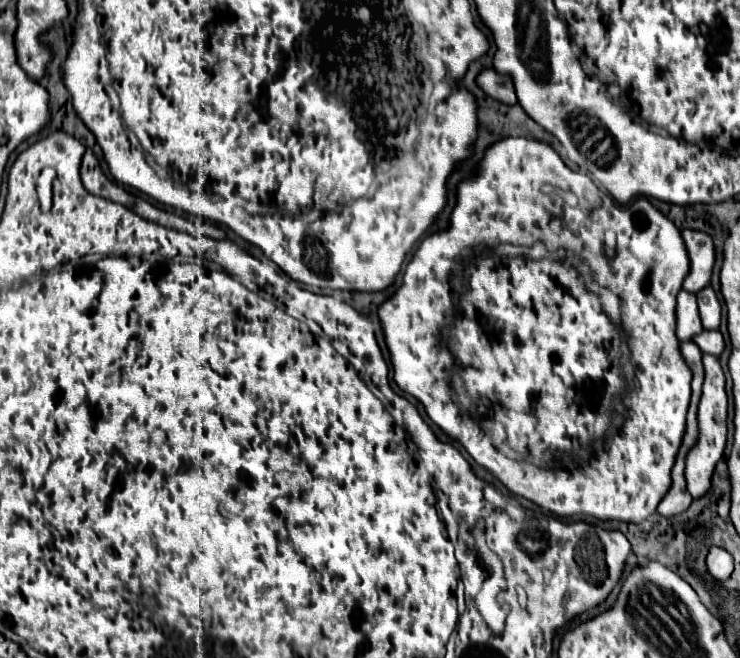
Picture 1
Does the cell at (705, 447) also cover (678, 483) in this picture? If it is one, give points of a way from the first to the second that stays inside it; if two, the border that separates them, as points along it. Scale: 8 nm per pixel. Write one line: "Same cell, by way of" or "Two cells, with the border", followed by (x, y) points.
Two cells, with the border (693, 499), (686, 488), (686, 479), (683, 475), (686, 454), (695, 444), (698, 428)

